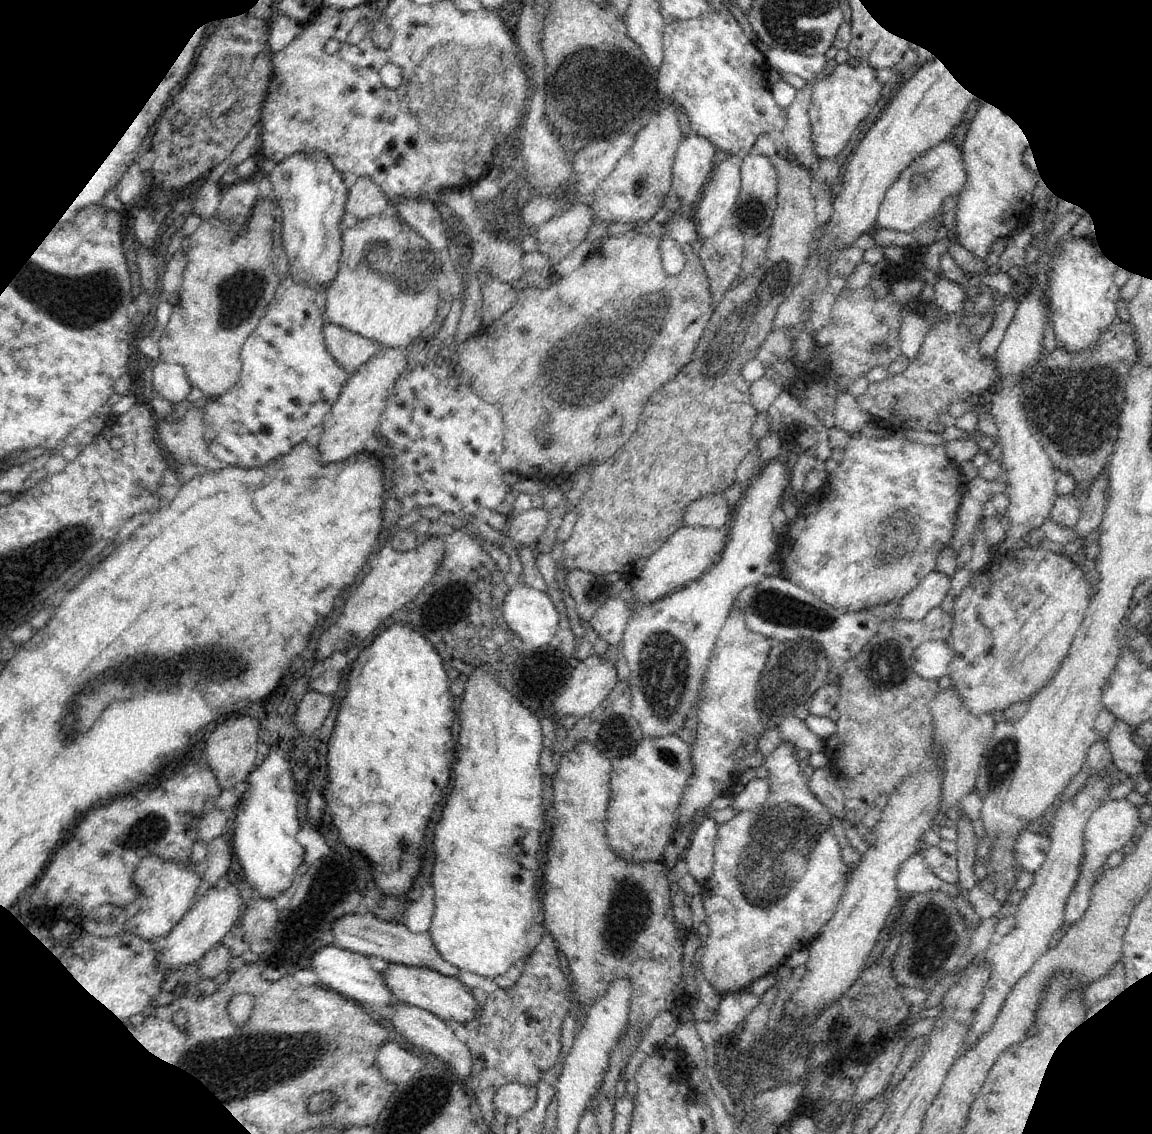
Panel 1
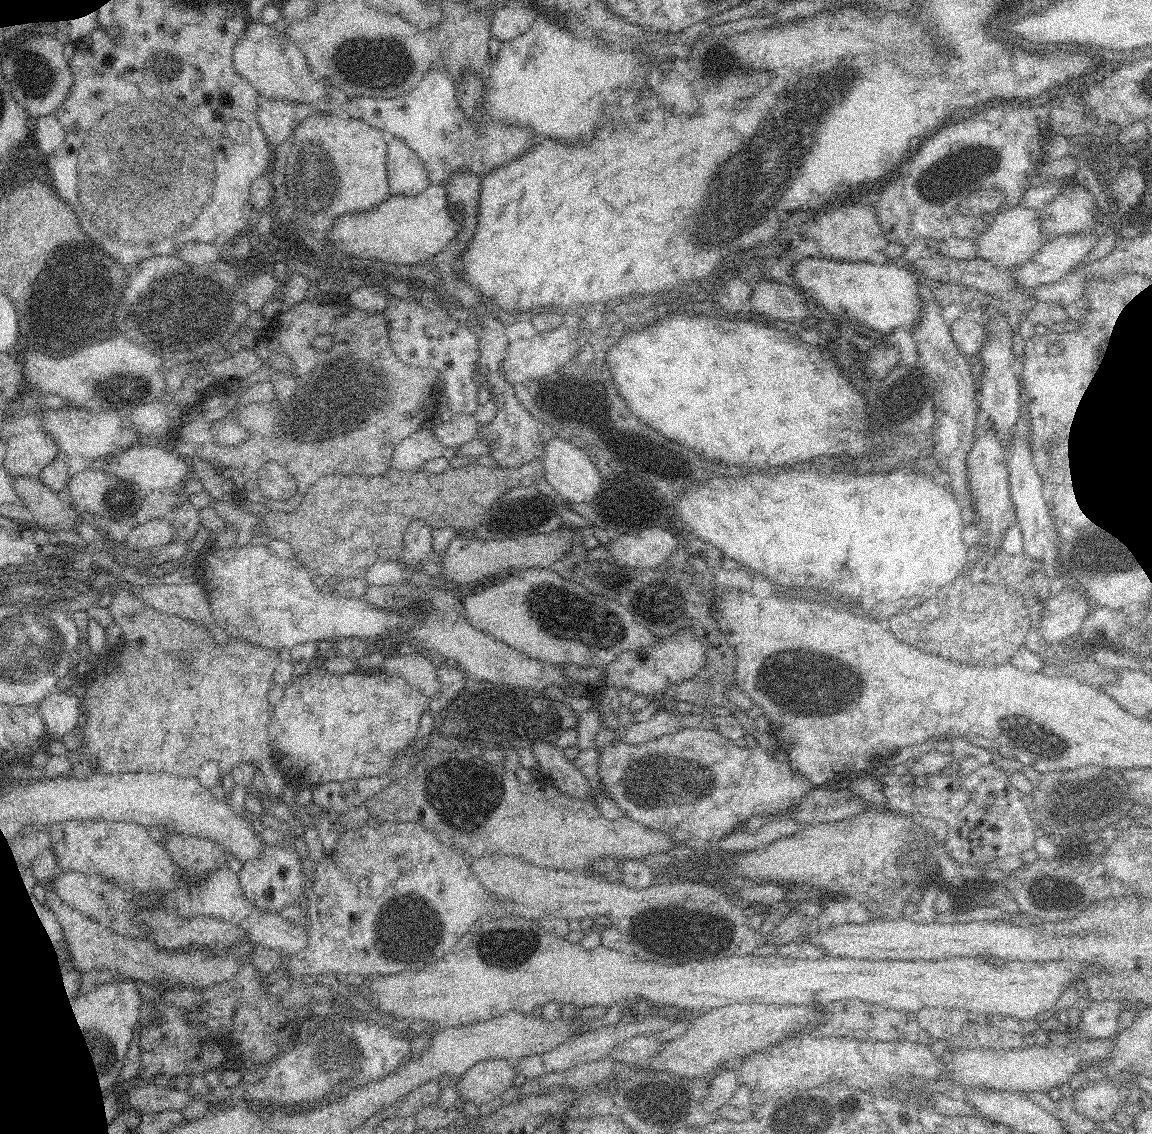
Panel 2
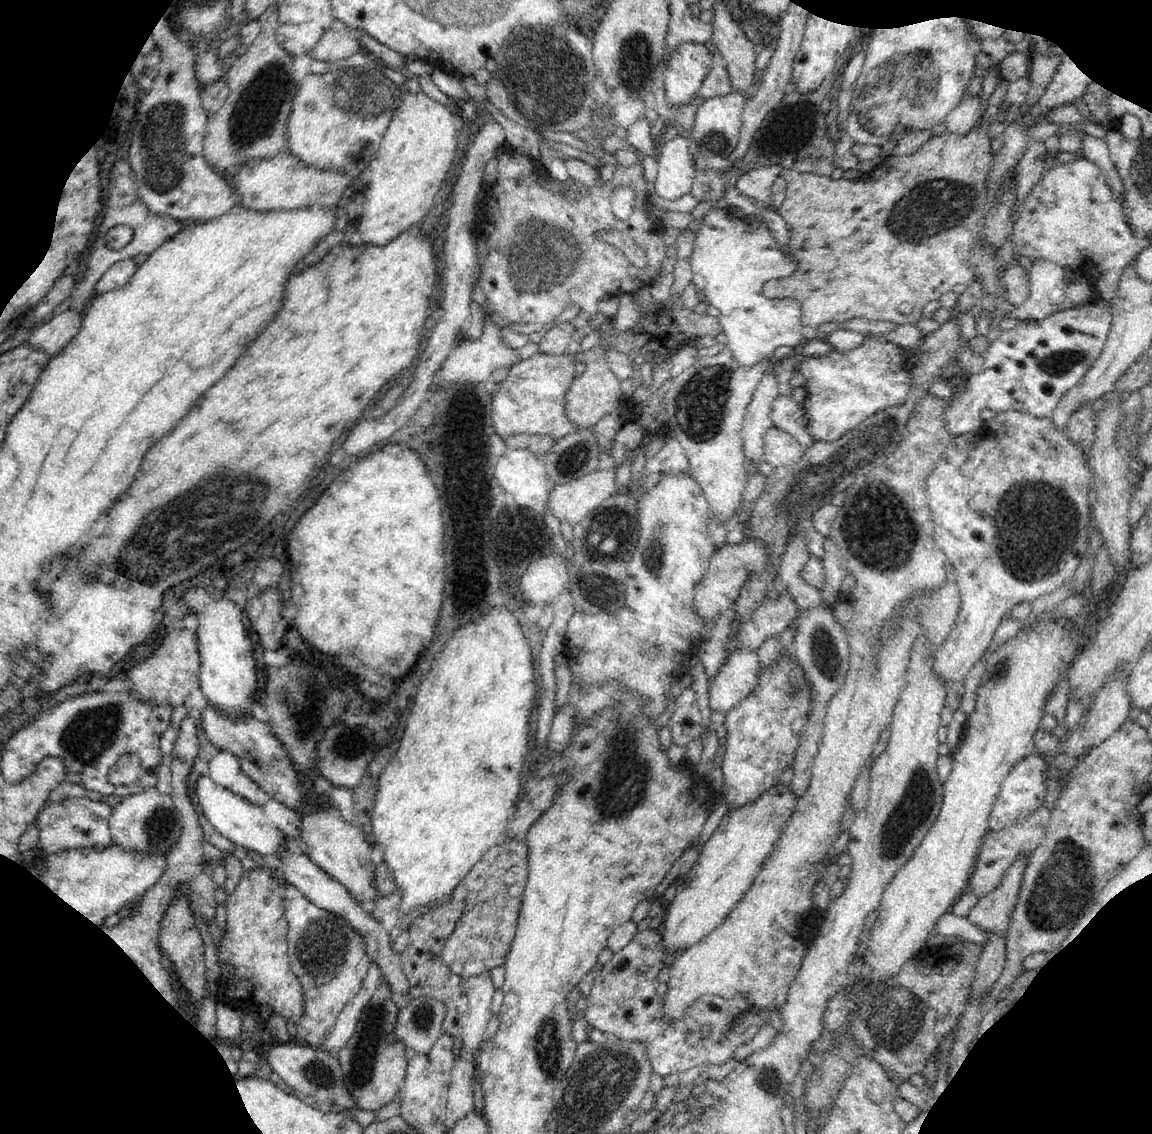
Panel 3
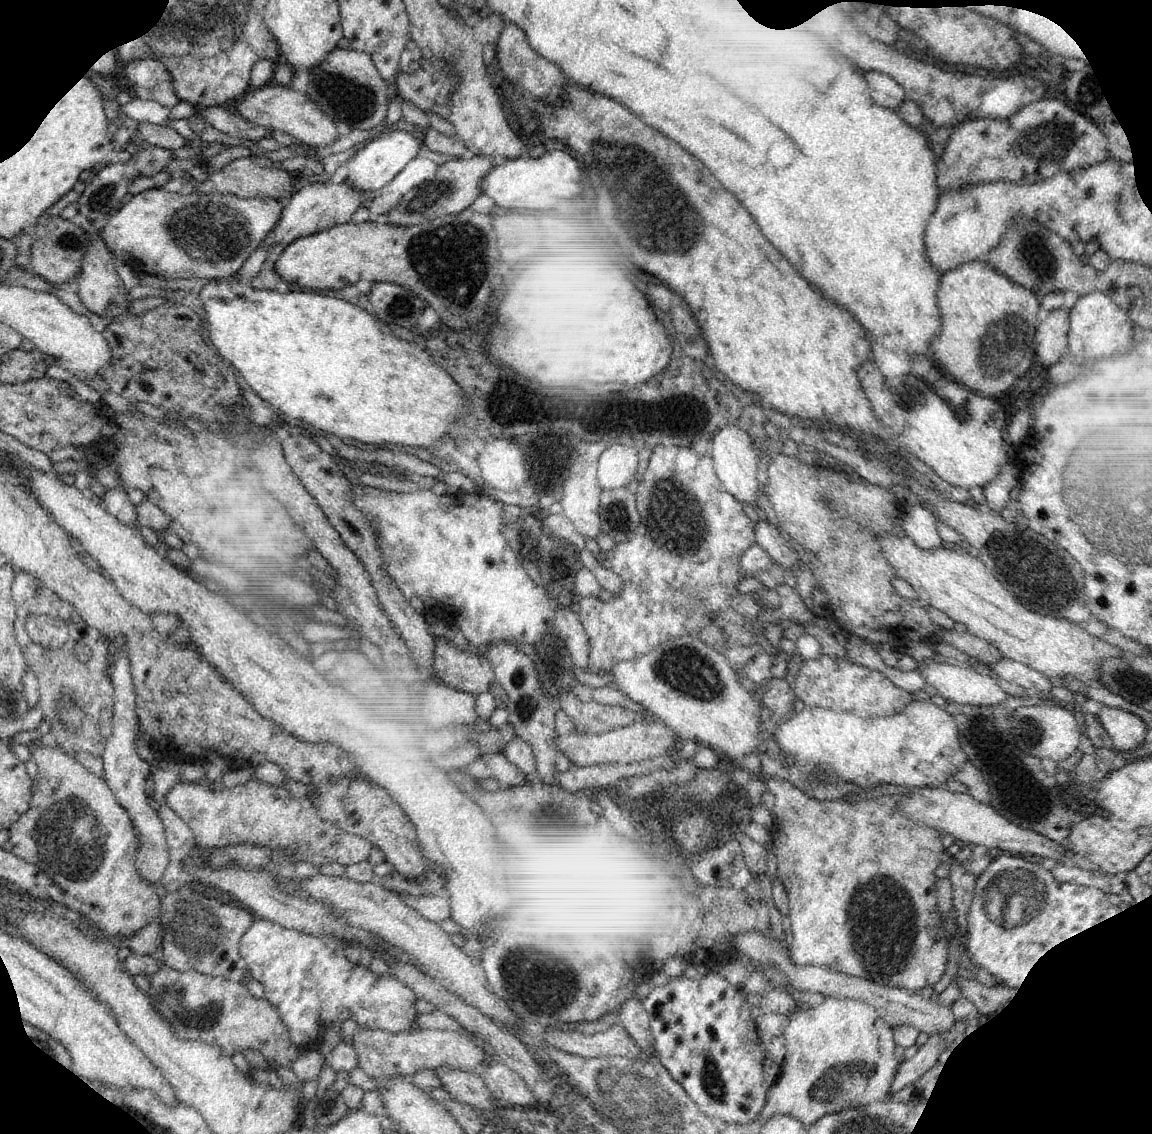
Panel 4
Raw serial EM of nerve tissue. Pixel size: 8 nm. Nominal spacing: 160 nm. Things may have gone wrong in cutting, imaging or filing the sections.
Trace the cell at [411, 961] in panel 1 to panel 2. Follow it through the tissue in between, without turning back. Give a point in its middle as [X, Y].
[956, 406]

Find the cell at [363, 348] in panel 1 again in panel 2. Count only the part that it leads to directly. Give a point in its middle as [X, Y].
[407, 177]

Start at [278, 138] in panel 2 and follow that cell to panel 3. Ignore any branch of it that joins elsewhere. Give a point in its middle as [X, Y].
[331, 47]

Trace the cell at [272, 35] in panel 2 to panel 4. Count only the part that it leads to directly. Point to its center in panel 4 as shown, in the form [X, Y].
[1096, 328]

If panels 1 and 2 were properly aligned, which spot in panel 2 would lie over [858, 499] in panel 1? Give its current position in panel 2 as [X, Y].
[335, 699]

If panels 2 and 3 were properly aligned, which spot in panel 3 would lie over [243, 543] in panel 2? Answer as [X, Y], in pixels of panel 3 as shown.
[712, 257]

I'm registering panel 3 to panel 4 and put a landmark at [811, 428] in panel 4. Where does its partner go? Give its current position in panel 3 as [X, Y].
[461, 269]

